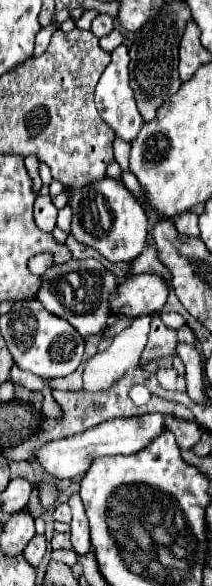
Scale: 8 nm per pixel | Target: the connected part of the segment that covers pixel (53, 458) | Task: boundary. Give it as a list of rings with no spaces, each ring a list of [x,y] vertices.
[[[149,413],[149,415],[141,415],[141,417],[131,417],[131,419],[109,419],[105,423],[99,423],[93,429],[87,429],[85,433],[43,443],[37,449],[35,459],[55,479],[73,479],[77,475],[83,475],[91,467],[93,459],[99,459],[105,455],[133,455],[133,453],[145,449],[161,433],[163,433],[163,415],[161,413]]]

